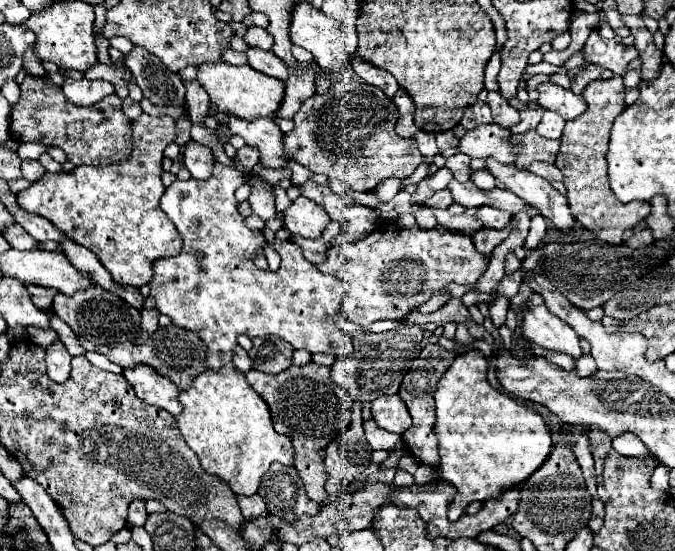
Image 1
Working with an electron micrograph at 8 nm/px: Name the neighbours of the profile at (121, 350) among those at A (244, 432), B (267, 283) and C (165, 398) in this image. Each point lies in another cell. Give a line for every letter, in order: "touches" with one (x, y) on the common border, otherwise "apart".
A: touches (193, 380)
B: touches (199, 339)
C: touches (156, 372)

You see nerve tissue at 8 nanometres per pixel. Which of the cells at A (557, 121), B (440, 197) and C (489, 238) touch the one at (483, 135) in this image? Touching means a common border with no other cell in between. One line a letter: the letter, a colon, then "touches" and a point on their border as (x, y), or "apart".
A: apart
B: apart
C: apart

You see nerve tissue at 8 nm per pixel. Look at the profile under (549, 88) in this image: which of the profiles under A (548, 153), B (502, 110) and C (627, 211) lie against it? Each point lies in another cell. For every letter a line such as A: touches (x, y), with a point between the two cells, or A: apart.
A: apart
B: apart
C: touches (584, 111)

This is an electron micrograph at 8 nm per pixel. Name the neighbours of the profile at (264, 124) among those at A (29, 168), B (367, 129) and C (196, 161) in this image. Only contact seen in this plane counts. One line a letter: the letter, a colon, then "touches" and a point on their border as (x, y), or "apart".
A: apart
B: touches (283, 148)
C: apart

